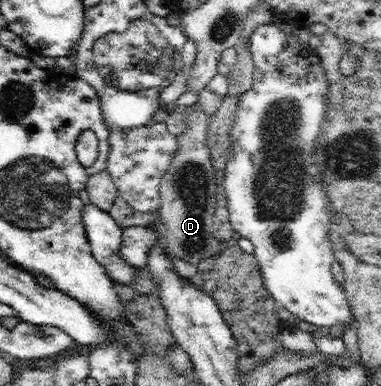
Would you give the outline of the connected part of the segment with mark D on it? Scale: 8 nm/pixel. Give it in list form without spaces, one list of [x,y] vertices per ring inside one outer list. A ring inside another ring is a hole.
[[[198,103],[184,111],[187,116],[187,129],[181,135],[175,136],[177,138],[177,151],[175,151],[161,183],[159,183],[160,206],[157,209],[159,216],[157,223],[162,228],[162,237],[169,255],[180,257],[187,263],[197,266],[201,259],[217,256],[233,242],[219,241],[213,235],[213,213],[215,213],[217,203],[217,185],[215,184],[216,173],[210,158],[210,149],[206,144],[210,117],[203,112]]]

